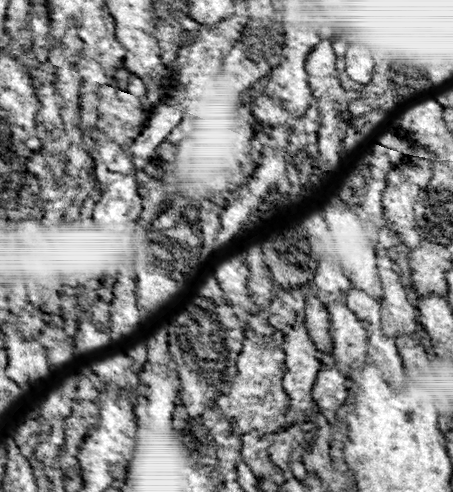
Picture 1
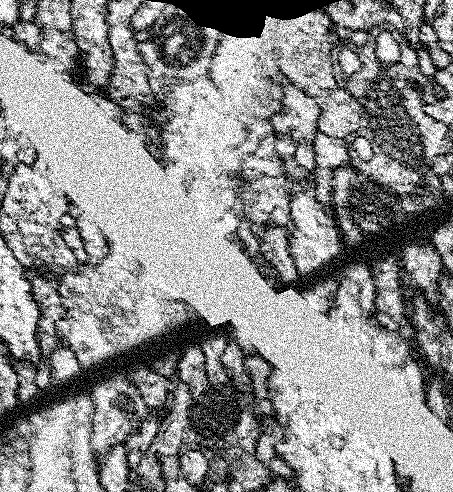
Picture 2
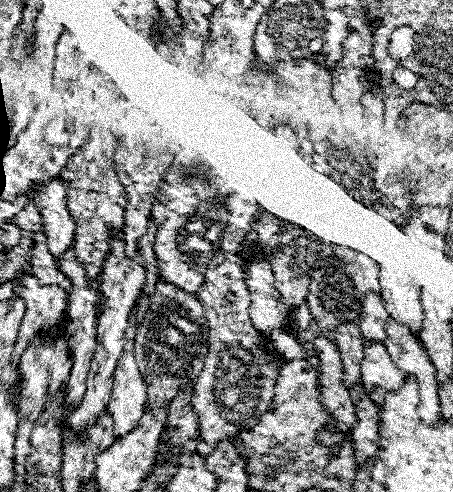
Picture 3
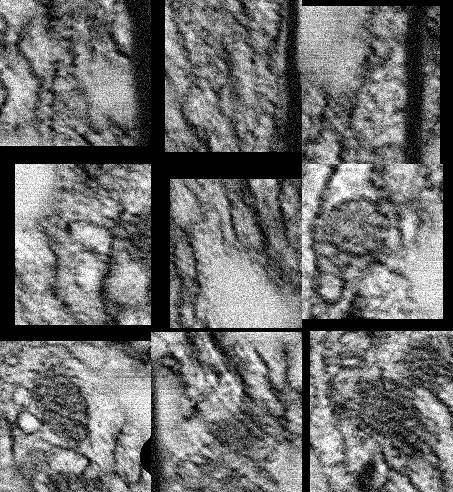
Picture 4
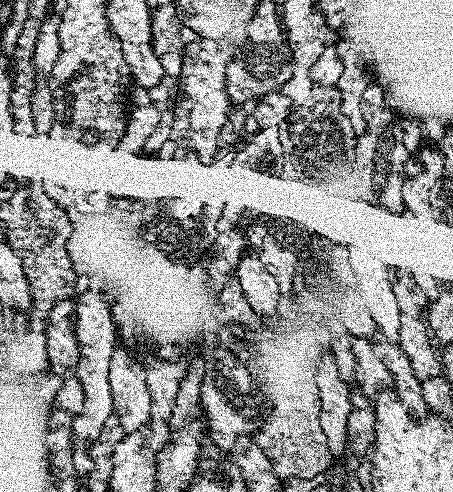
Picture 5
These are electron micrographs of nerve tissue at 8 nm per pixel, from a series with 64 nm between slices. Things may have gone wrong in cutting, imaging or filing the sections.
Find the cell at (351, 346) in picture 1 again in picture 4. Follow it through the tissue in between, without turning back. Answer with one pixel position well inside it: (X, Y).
(186, 209)

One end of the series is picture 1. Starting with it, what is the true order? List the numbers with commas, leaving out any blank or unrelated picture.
1, 5, 3, 4, 2

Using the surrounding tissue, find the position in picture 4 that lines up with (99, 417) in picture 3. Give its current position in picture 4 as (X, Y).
(114, 60)

